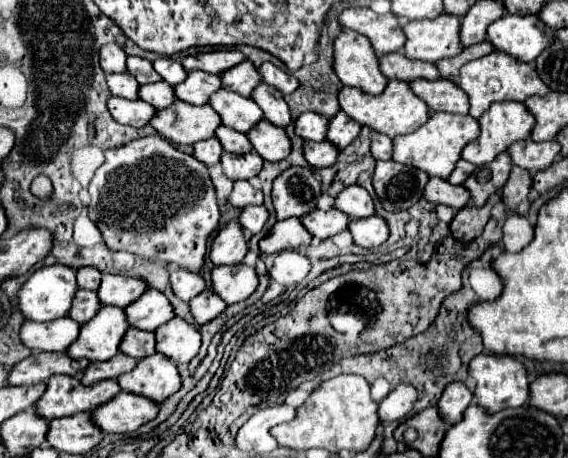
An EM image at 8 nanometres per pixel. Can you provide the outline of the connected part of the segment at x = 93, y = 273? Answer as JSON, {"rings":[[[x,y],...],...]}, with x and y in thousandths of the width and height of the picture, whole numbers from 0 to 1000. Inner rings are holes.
{"rings":[[[151,581],[151,585],[137,585],[134,590],[134,616],[137,616],[137,629],[148,629],[148,633],[169,633],[176,624],[176,611],[180,611],[180,598],[162,585],[162,581]]]}

